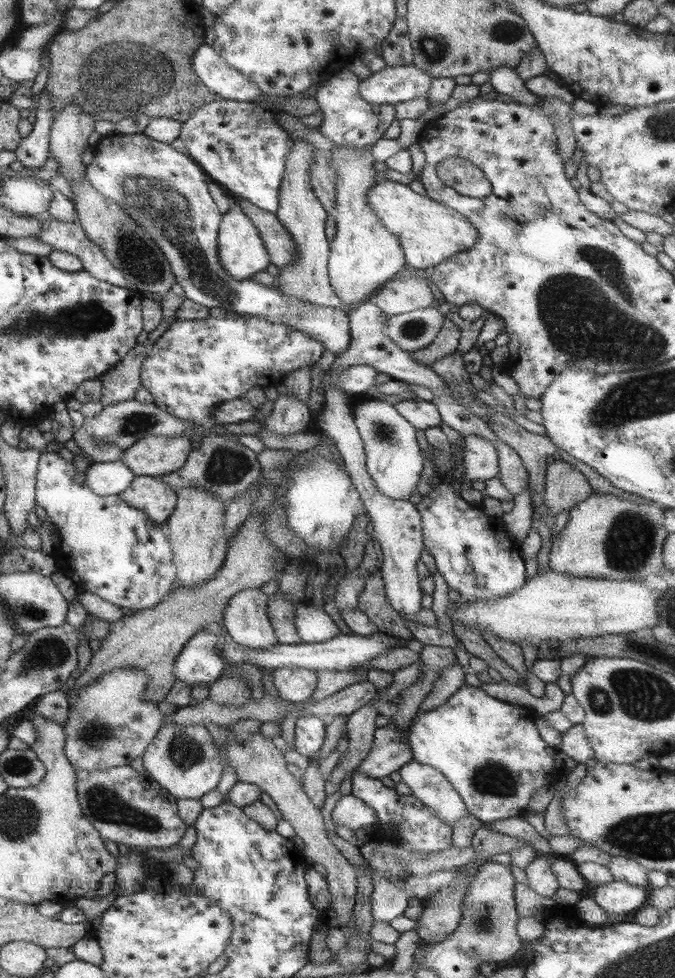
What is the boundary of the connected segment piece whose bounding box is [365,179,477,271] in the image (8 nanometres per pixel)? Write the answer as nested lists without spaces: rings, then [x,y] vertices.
[[[383,179],[382,182],[370,185],[365,200],[381,226],[396,236],[402,246],[406,264],[414,269],[430,271],[438,264],[446,263],[456,254],[467,252],[476,245],[476,230],[464,216],[436,203],[428,196],[413,192],[408,184]]]

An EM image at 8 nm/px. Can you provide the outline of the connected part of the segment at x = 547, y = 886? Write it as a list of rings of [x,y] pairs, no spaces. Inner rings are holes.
[[[539,854],[528,866],[525,873],[528,877],[528,886],[543,897],[552,897],[558,888],[557,878],[552,871],[552,860],[562,857],[556,854]]]

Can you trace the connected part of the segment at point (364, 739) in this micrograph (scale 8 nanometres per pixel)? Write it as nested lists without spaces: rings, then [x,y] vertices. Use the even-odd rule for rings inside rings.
[[[370,704],[347,716],[345,729],[349,737],[349,748],[347,754],[339,758],[336,768],[328,776],[334,785],[341,786],[346,772],[354,772],[362,757],[367,754],[372,745],[374,732],[377,730],[376,716],[379,716],[378,712]]]

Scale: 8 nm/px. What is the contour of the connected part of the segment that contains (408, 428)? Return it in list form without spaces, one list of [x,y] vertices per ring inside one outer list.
[[[380,396],[366,398],[354,406],[355,425],[359,430],[366,454],[366,471],[379,490],[396,500],[410,500],[424,470],[424,458],[416,440],[418,429],[408,422],[394,407]]]

